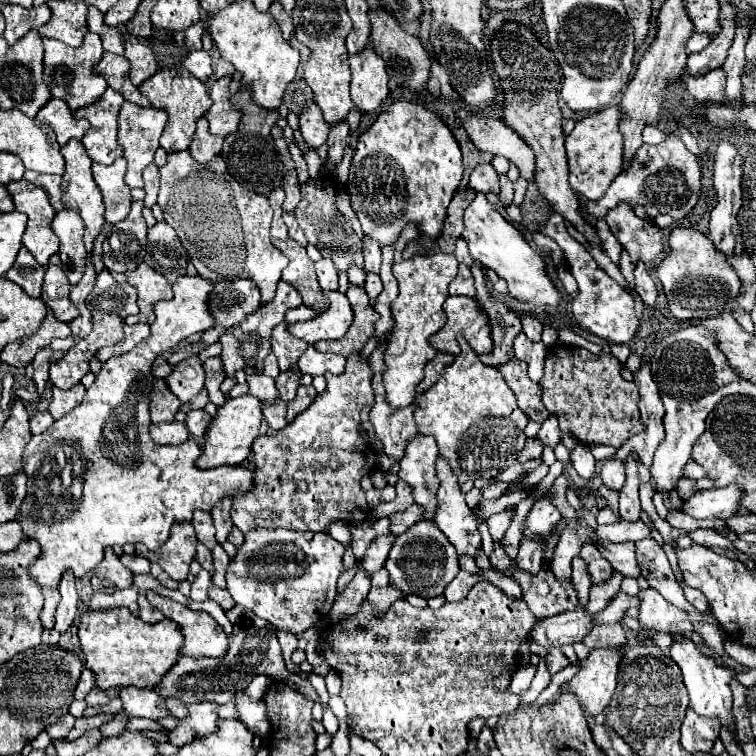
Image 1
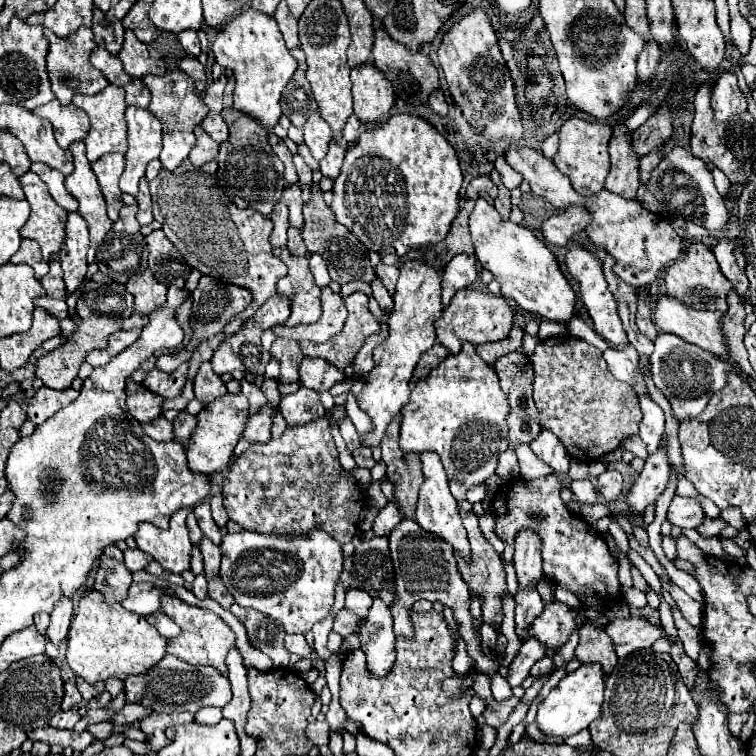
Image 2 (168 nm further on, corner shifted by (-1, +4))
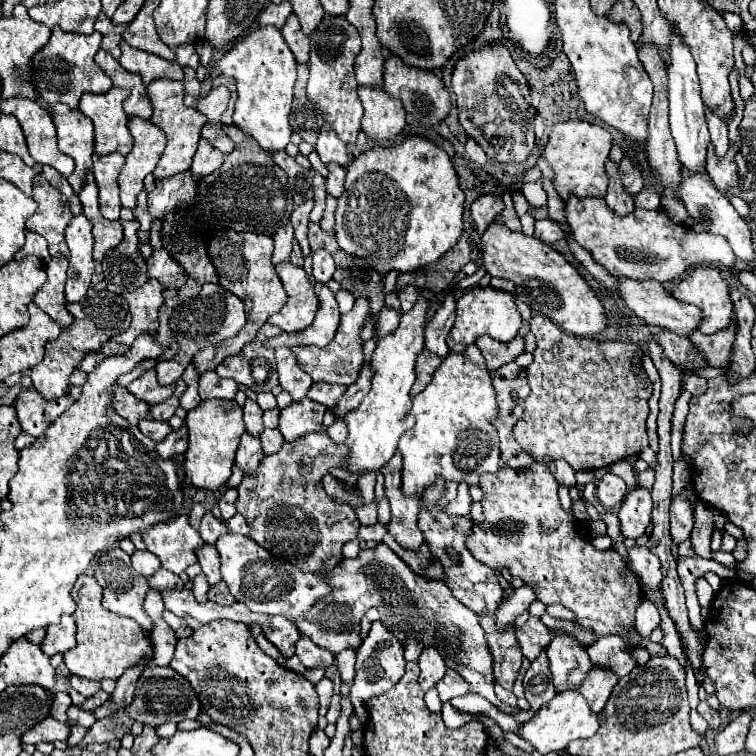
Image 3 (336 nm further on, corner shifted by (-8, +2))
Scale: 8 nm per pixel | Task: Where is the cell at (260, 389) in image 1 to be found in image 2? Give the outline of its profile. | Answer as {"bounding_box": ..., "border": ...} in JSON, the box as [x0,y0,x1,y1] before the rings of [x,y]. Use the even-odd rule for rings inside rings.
{"bounding_box":[240,381,266,415],"border":[[[242,381],[240,387],[242,387],[242,395],[244,395],[244,397],[248,399],[248,403],[250,403],[250,415],[258,413],[260,407],[266,405],[266,397],[264,397],[264,393],[260,391],[260,387],[256,387],[256,385],[250,383],[250,381]]]}

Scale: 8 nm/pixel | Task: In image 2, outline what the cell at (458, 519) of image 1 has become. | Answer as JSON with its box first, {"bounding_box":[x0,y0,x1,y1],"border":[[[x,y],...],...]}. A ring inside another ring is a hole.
{"bounding_box":[456,511,506,633],"border":[[[460,511],[460,517],[462,517],[462,523],[468,531],[468,539],[470,539],[470,545],[472,545],[472,567],[468,567],[468,563],[460,563],[460,559],[456,559],[458,567],[460,567],[460,573],[462,573],[462,579],[466,581],[468,589],[474,597],[482,597],[482,621],[490,623],[496,629],[496,633],[500,633],[500,623],[504,619],[502,599],[506,595],[506,571],[504,571],[502,559],[496,555],[492,545],[480,533],[476,515],[470,513],[470,511]]]}

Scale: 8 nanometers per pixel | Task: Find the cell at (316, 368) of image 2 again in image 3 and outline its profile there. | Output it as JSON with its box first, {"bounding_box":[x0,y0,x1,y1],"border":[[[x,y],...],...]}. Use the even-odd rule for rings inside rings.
{"bounding_box":[307,381,345,409],"border":[[[317,381],[311,385],[307,397],[311,401],[317,401],[329,409],[333,409],[337,405],[337,399],[345,393],[345,385],[335,385],[335,383],[325,383],[325,381]]]}

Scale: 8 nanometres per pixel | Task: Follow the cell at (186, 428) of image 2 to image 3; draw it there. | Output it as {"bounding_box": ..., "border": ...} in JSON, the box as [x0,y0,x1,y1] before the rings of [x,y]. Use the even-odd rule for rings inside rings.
{"bounding_box":[157,425,189,459],"border":[[[183,425],[181,429],[177,431],[171,431],[161,443],[157,443],[157,451],[161,457],[165,459],[171,459],[171,457],[179,457],[187,451],[187,445],[189,445],[189,433],[187,433],[187,427]]]}

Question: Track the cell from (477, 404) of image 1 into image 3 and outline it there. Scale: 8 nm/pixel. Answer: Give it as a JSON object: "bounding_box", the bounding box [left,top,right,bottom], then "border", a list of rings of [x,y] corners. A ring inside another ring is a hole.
{"bounding_box":[399,345,501,495],"border":[[[469,345],[463,353],[449,353],[443,363],[439,365],[439,369],[435,371],[435,377],[433,381],[417,395],[413,397],[413,407],[411,407],[411,415],[417,419],[415,427],[411,431],[407,431],[401,439],[399,439],[399,451],[403,455],[403,493],[405,495],[421,495],[437,477],[445,477],[445,481],[467,481],[467,485],[479,485],[479,477],[483,473],[495,473],[495,469],[501,467],[501,457],[499,457],[499,435],[497,435],[497,429],[493,425],[495,417],[497,417],[497,411],[499,405],[495,401],[495,389],[491,387],[491,373],[485,369],[485,361],[483,361],[483,355],[479,353],[479,347],[477,345]]]}

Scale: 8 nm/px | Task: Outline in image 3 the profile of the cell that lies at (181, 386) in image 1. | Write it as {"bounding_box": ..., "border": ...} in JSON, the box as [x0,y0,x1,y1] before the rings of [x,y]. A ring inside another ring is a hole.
{"bounding_box":[127,371,175,405],"border":[[[147,371],[143,377],[135,379],[129,387],[127,387],[131,393],[135,393],[135,397],[155,405],[155,403],[161,403],[165,399],[169,399],[175,391],[175,383],[173,385],[159,385],[157,381],[157,373],[155,371]]]}

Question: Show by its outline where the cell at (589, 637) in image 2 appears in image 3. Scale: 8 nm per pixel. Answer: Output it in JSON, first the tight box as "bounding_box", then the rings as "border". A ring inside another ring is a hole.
{"bounding_box":[579,665,619,713],"border":[[[593,665],[593,669],[589,669],[587,677],[583,679],[583,685],[579,687],[579,691],[589,701],[591,709],[595,713],[599,713],[605,707],[617,681],[619,681],[619,677],[615,677],[615,673],[611,673],[611,669],[599,669],[599,665]]]}

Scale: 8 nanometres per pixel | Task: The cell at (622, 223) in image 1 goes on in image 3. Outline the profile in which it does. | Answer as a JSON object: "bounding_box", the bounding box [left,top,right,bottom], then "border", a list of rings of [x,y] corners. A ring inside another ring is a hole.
{"bounding_box":[565,197,735,283],"border":[[[569,197],[565,201],[565,219],[571,227],[573,239],[583,249],[587,249],[593,259],[613,277],[627,277],[635,281],[655,279],[665,283],[675,277],[683,277],[691,267],[697,265],[735,265],[735,253],[731,251],[725,237],[695,233],[685,225],[677,225],[663,209],[635,209],[627,217],[619,217],[617,213],[611,213],[603,199]]]}

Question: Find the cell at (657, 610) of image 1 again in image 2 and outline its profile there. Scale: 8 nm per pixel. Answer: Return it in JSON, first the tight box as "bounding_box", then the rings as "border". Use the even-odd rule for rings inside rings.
{"bounding_box":[606,617,662,659],"border":[[[630,617],[630,619],[614,619],[606,625],[608,637],[614,641],[614,649],[618,659],[624,659],[636,651],[648,651],[654,641],[662,635],[662,627],[650,625],[646,619]]]}

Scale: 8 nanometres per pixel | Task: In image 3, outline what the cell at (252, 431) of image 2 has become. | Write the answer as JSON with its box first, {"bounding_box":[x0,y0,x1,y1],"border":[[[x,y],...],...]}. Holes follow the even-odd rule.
{"bounding_box":[237,433,263,473],"border":[[[243,433],[241,437],[241,445],[237,451],[237,465],[247,473],[251,473],[253,469],[257,469],[257,465],[263,459],[263,447],[261,447],[261,439],[259,437],[251,437],[249,433]]]}

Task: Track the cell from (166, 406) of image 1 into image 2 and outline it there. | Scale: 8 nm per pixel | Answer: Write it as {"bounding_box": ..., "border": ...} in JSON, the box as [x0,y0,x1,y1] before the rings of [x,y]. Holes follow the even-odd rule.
{"bounding_box":[126,381,162,423],"border":[[[126,381],[126,399],[128,399],[128,413],[140,421],[140,423],[148,423],[152,419],[156,419],[162,413],[162,401],[160,395],[152,395],[150,391],[144,391],[144,387],[140,387],[134,381]]]}

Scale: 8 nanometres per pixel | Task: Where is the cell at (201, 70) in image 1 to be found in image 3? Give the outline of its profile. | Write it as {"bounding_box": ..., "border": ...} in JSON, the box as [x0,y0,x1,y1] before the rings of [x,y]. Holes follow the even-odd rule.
{"bounding_box":[183,67,201,105],"border":[[[183,67],[183,83],[185,83],[185,101],[187,105],[193,105],[197,99],[199,99],[199,93],[201,93],[201,81],[197,79],[197,73],[191,69],[191,67]]]}

